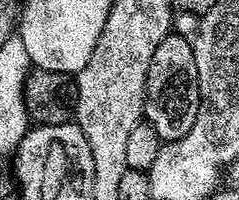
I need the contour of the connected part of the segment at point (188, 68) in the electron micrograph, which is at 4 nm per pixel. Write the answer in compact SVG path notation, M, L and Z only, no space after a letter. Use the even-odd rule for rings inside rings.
M170 33L154 49L154 61L150 61L148 80L144 86L143 118L158 133L162 141L186 137L194 129L194 121L200 108L200 82L198 61L194 57L194 43L189 36Z

